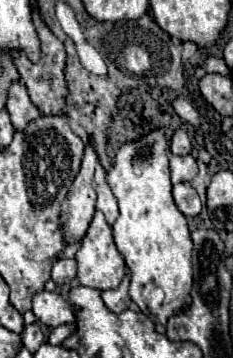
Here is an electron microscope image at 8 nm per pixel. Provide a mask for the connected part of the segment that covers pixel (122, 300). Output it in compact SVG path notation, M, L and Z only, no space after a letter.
M126 273L126 277L122 279L122 283L116 289L108 289L108 291L102 293L102 299L104 299L104 303L108 305L110 311L122 313L128 307L128 303L130 303L128 285L130 285L130 273Z

